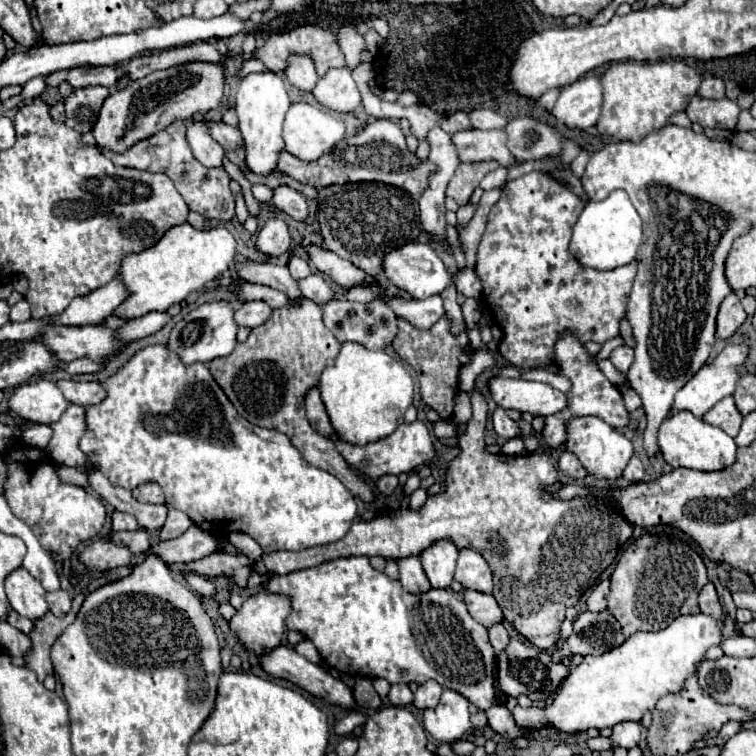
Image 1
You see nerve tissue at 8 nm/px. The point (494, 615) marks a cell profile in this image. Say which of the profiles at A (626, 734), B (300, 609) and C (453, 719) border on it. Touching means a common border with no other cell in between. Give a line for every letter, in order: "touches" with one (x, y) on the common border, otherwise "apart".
A: apart
B: touches (471, 614)
C: apart

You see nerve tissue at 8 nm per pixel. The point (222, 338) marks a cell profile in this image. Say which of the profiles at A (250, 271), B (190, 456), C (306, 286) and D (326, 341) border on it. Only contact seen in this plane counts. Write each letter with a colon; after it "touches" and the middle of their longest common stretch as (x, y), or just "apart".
A: apart
B: touches (181, 360)
C: apart
D: touches (223, 356)

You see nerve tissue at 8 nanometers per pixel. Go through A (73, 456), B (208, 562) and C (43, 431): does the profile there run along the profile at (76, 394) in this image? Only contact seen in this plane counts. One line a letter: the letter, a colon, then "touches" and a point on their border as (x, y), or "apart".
A: touches (78, 404)
B: apart
C: apart

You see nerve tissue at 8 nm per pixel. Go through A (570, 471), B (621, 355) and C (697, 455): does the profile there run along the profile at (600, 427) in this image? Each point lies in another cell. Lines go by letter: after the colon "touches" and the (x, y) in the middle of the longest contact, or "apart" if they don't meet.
A: touches (579, 460)
B: apart
C: apart

